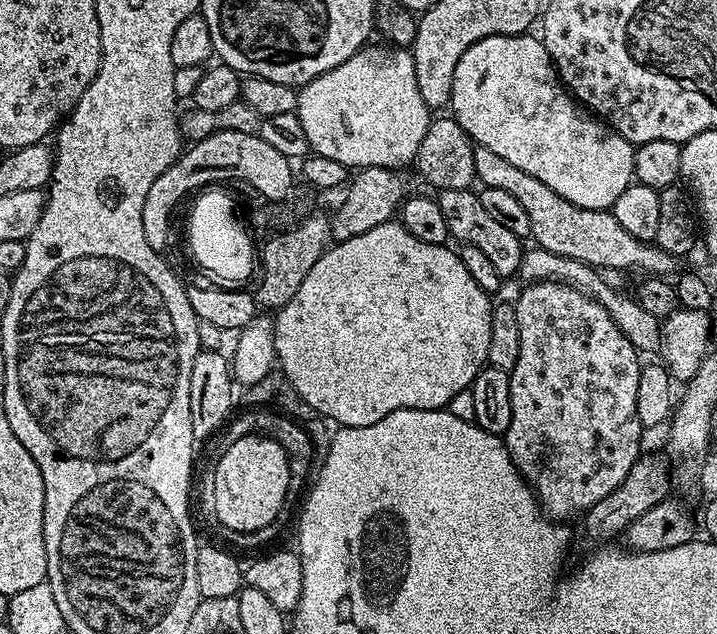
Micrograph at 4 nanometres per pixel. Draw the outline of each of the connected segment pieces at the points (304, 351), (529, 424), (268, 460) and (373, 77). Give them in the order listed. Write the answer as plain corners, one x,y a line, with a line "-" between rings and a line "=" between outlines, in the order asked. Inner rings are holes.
391,219
386,221
383,227
358,234
358,238
346,238
333,243
318,258
294,296
290,298
287,307
275,313
272,325
279,371
291,381
294,390
298,390
302,398
306,398
315,415
334,418
334,422
346,428
370,426
381,420
385,412
393,412
400,407
431,406
441,410
447,409
449,396
462,394
462,390
472,387
476,375
488,364
490,318
494,304
493,301
488,301
491,300
489,293
484,292
482,286
474,282
474,278
470,278
470,270
462,266
459,255
450,249
451,247
442,244
431,244
422,242
422,238
414,238
414,234
407,232
404,224
397,224
395,219
=
547,280
541,284
528,284
524,286
524,289
520,292
520,297
514,300
516,305
516,313
518,314
518,330
522,337
522,350
518,350
518,362
512,368
510,373
510,426
507,432
504,433
502,439
508,446
508,453
510,458
514,462
517,472
520,473
520,477
523,478
527,484
532,487
532,491
536,494
536,503
540,505
545,516
551,518
556,522
568,522
571,516
579,517
581,514
593,508
598,502
602,502
602,498
606,498
606,494
610,494
614,490
618,490
618,486
622,486
622,480
626,478
626,474
630,474
630,468
634,466
636,459
642,455
642,448
640,448
640,435
642,435
642,429
638,422
638,378
640,377
640,370
642,367
641,353
637,352
636,347
628,341
626,336
618,330
618,326
614,326
614,318
610,318
610,314
605,308
596,300
590,299
586,294
582,294
578,290
574,290
568,284
560,284
557,280
=
253,434
231,441
212,472
212,504
224,528
233,534
262,530
282,510
290,486
290,466
282,446
269,436
=
365,45
342,62
341,66
312,79
297,93
298,103
294,112
304,128
309,149
317,156
341,162
349,170
384,168
384,156
392,160
392,169
402,170
406,165
409,167
415,161
418,148
432,121
432,110
418,88
411,51
402,46
381,45

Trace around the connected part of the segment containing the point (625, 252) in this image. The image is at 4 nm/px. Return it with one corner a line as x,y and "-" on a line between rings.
477,147
474,170
476,180
483,187
506,190
506,194
514,194
514,198
522,202
522,210
526,210
530,218
531,239
539,247
550,250
550,254
562,254
566,258
580,260
597,270
613,268
616,272
628,272
633,268
639,274
662,277
677,271
677,257
663,252
655,243
634,238
634,234
627,232
618,223
618,218
612,216
611,211
603,208
579,208
574,206
574,202
566,202
566,198
562,198
562,194
554,194
546,182
538,182
538,178
534,178
534,174
526,174
526,170
518,170
518,166
494,154
494,150

